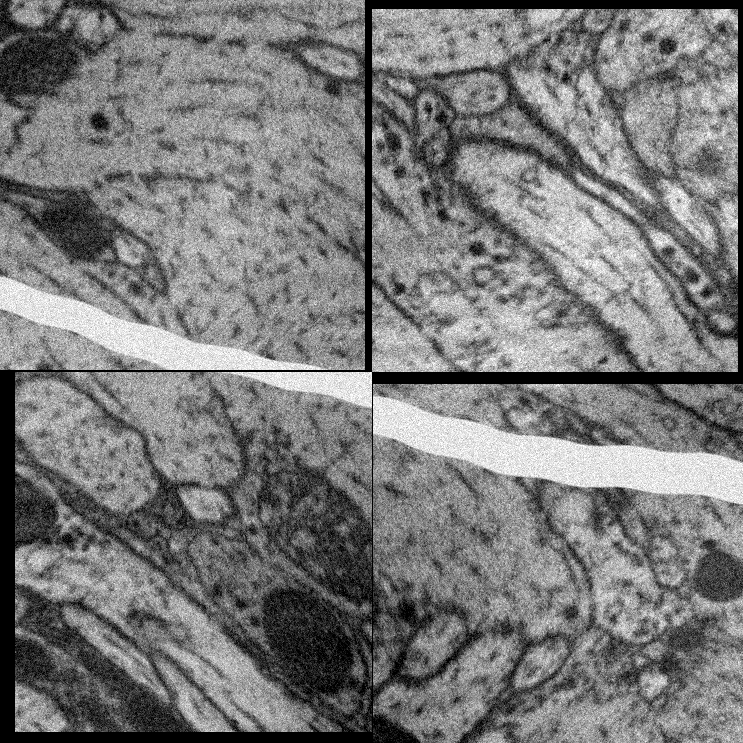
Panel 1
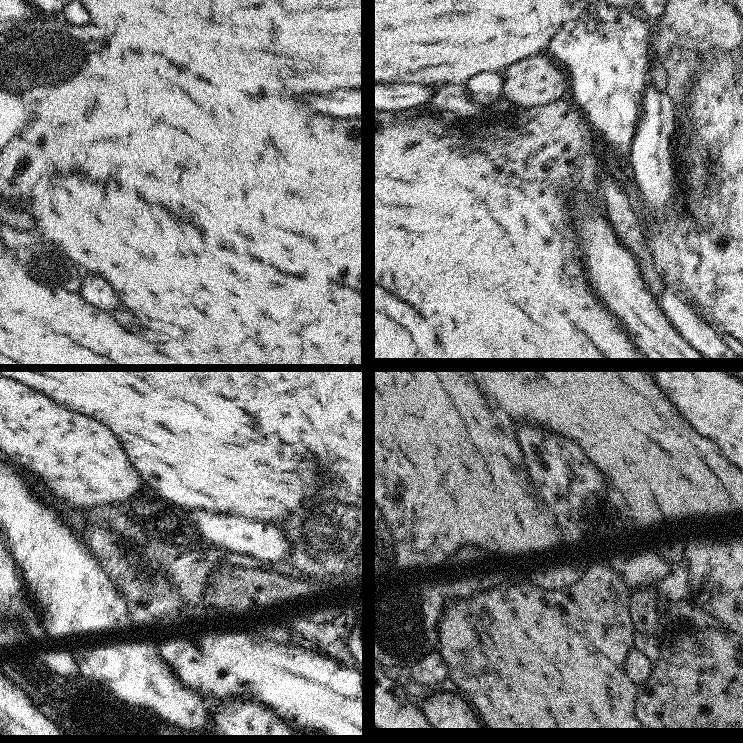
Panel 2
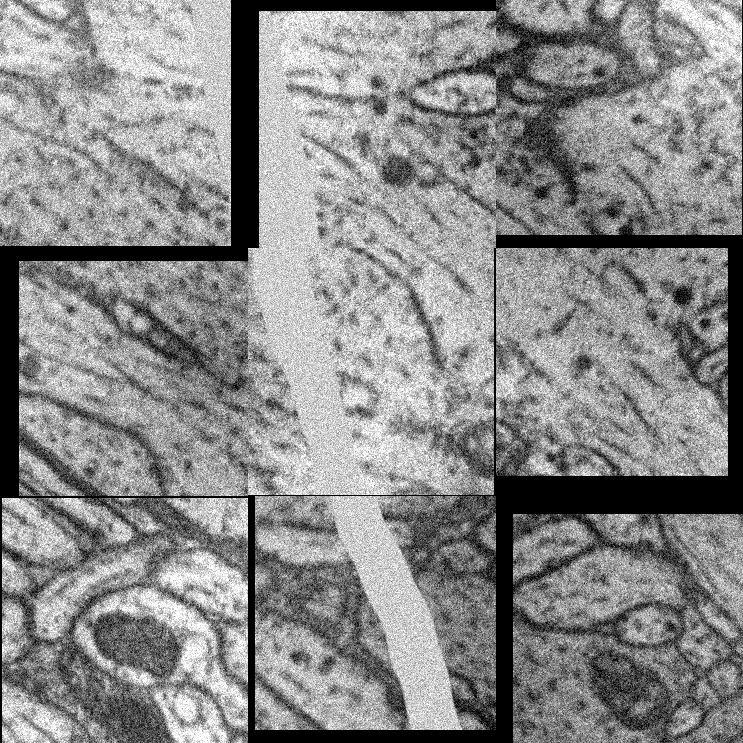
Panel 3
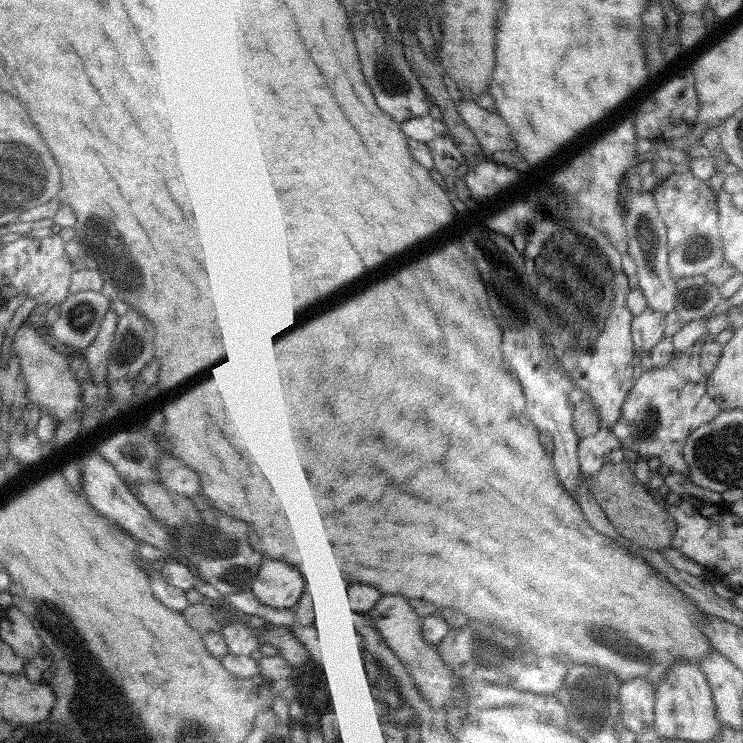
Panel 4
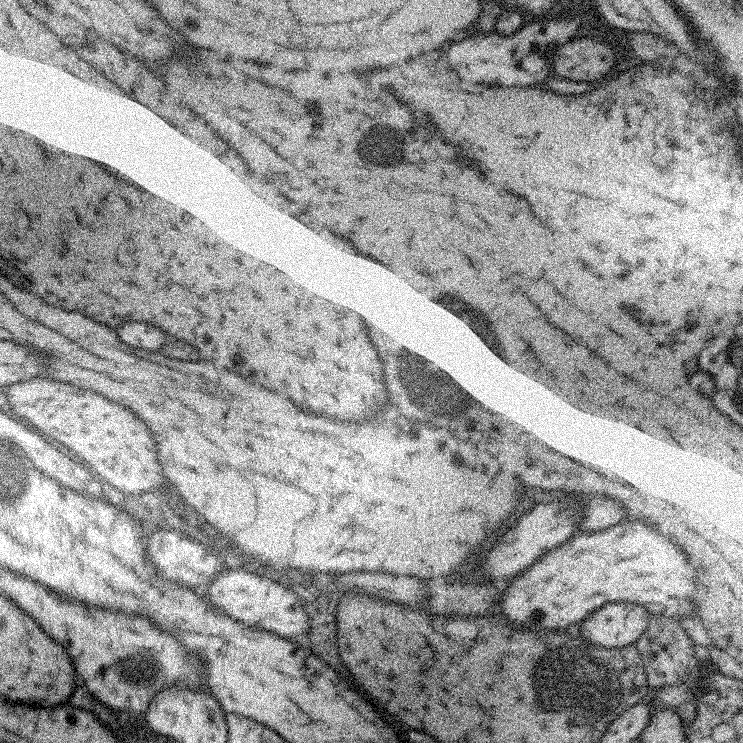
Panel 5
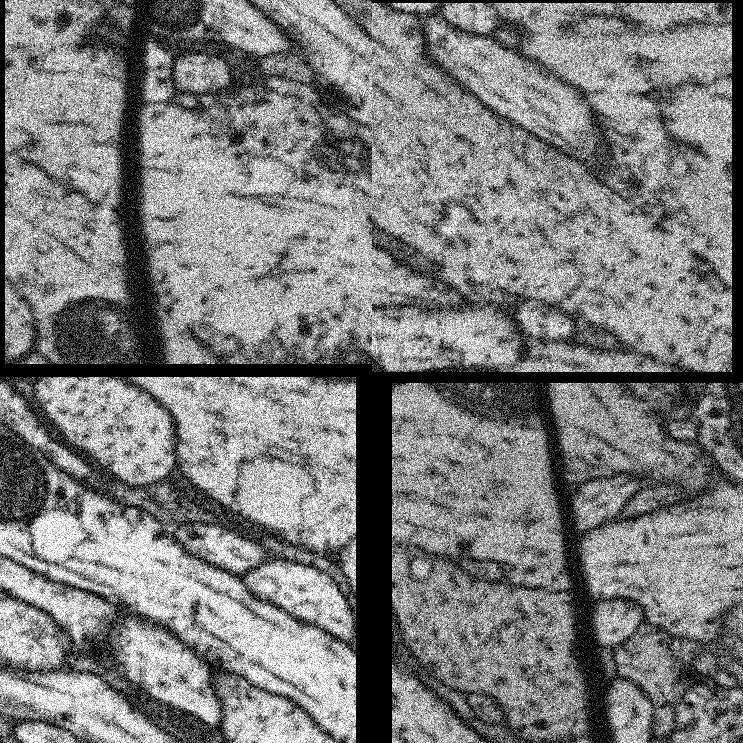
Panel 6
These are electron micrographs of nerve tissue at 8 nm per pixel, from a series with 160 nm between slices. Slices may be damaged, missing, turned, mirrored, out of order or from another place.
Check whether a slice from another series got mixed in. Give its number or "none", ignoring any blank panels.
4

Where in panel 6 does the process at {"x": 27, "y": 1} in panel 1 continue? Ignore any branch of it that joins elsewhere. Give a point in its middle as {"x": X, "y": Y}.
{"x": 468, "y": 12}

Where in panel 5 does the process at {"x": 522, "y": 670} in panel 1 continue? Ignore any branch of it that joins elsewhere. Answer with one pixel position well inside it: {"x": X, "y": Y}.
{"x": 617, "y": 626}

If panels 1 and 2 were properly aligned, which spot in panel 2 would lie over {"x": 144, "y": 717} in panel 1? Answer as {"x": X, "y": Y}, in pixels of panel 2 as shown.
{"x": 84, "y": 727}

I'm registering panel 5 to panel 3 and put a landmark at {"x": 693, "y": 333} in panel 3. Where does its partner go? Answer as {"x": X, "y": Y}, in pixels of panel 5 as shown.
{"x": 703, "y": 344}

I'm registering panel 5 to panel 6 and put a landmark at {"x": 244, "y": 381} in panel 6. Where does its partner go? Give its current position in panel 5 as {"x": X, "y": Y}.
{"x": 235, "y": 397}

